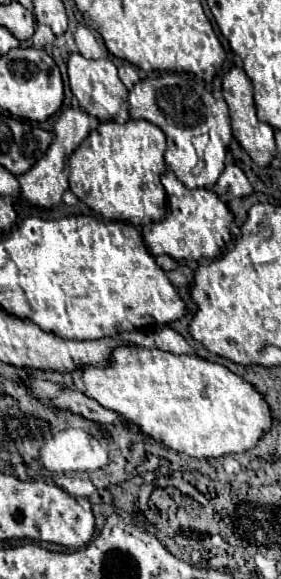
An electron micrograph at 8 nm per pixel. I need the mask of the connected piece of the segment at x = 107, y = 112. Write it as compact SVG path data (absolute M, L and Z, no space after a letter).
M73 53L67 61L67 71L69 71L69 85L71 85L71 91L77 101L79 101L79 107L97 117L101 123L103 121L117 121L117 123L125 123L129 121L129 103L127 103L127 89L125 85L121 83L119 75L117 75L117 67L109 61L109 59L97 59L97 61L91 61L91 59L85 59L83 55L79 53Z

